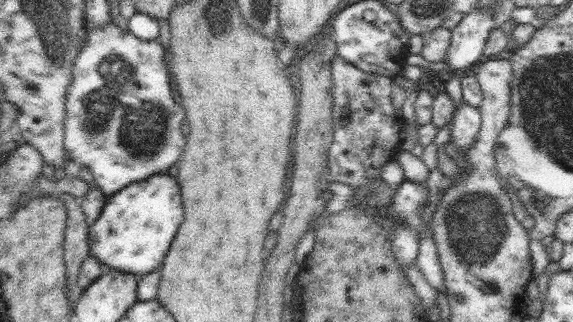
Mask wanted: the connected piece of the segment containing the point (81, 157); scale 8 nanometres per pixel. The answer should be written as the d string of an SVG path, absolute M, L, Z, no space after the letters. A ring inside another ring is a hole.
M115 22L104 24L103 26L96 26L95 28L87 28L84 43L82 44L79 56L76 58L73 67L72 85L69 86L66 92L65 108L66 119L64 126L64 147L70 152L71 160L78 162L82 167L87 167L91 170L94 176L94 184L97 185L108 197L115 194L119 189L129 186L133 182L145 180L153 174L161 174L167 172L183 154L185 150L185 136L181 132L181 124L185 120L185 110L183 106L177 106L177 102L173 102L173 92L171 92L171 82L169 76L171 72L169 63L165 63L167 59L167 51L163 45L155 40L141 40L137 38L129 30L123 30Z

